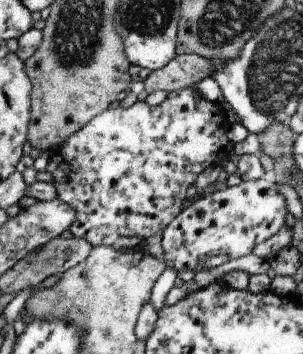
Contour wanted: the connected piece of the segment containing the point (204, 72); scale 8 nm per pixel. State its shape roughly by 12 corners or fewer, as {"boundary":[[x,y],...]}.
{"boundary":[[176,55],[144,80],[156,90],[194,87],[213,76],[209,59]]}

